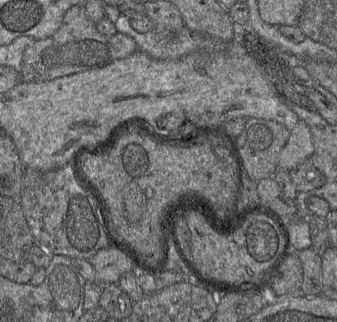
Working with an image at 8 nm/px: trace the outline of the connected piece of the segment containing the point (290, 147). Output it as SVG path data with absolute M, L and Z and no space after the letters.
M298 120L291 130L289 139L282 149L278 159L278 169L291 170L314 152L312 134L309 126Z

